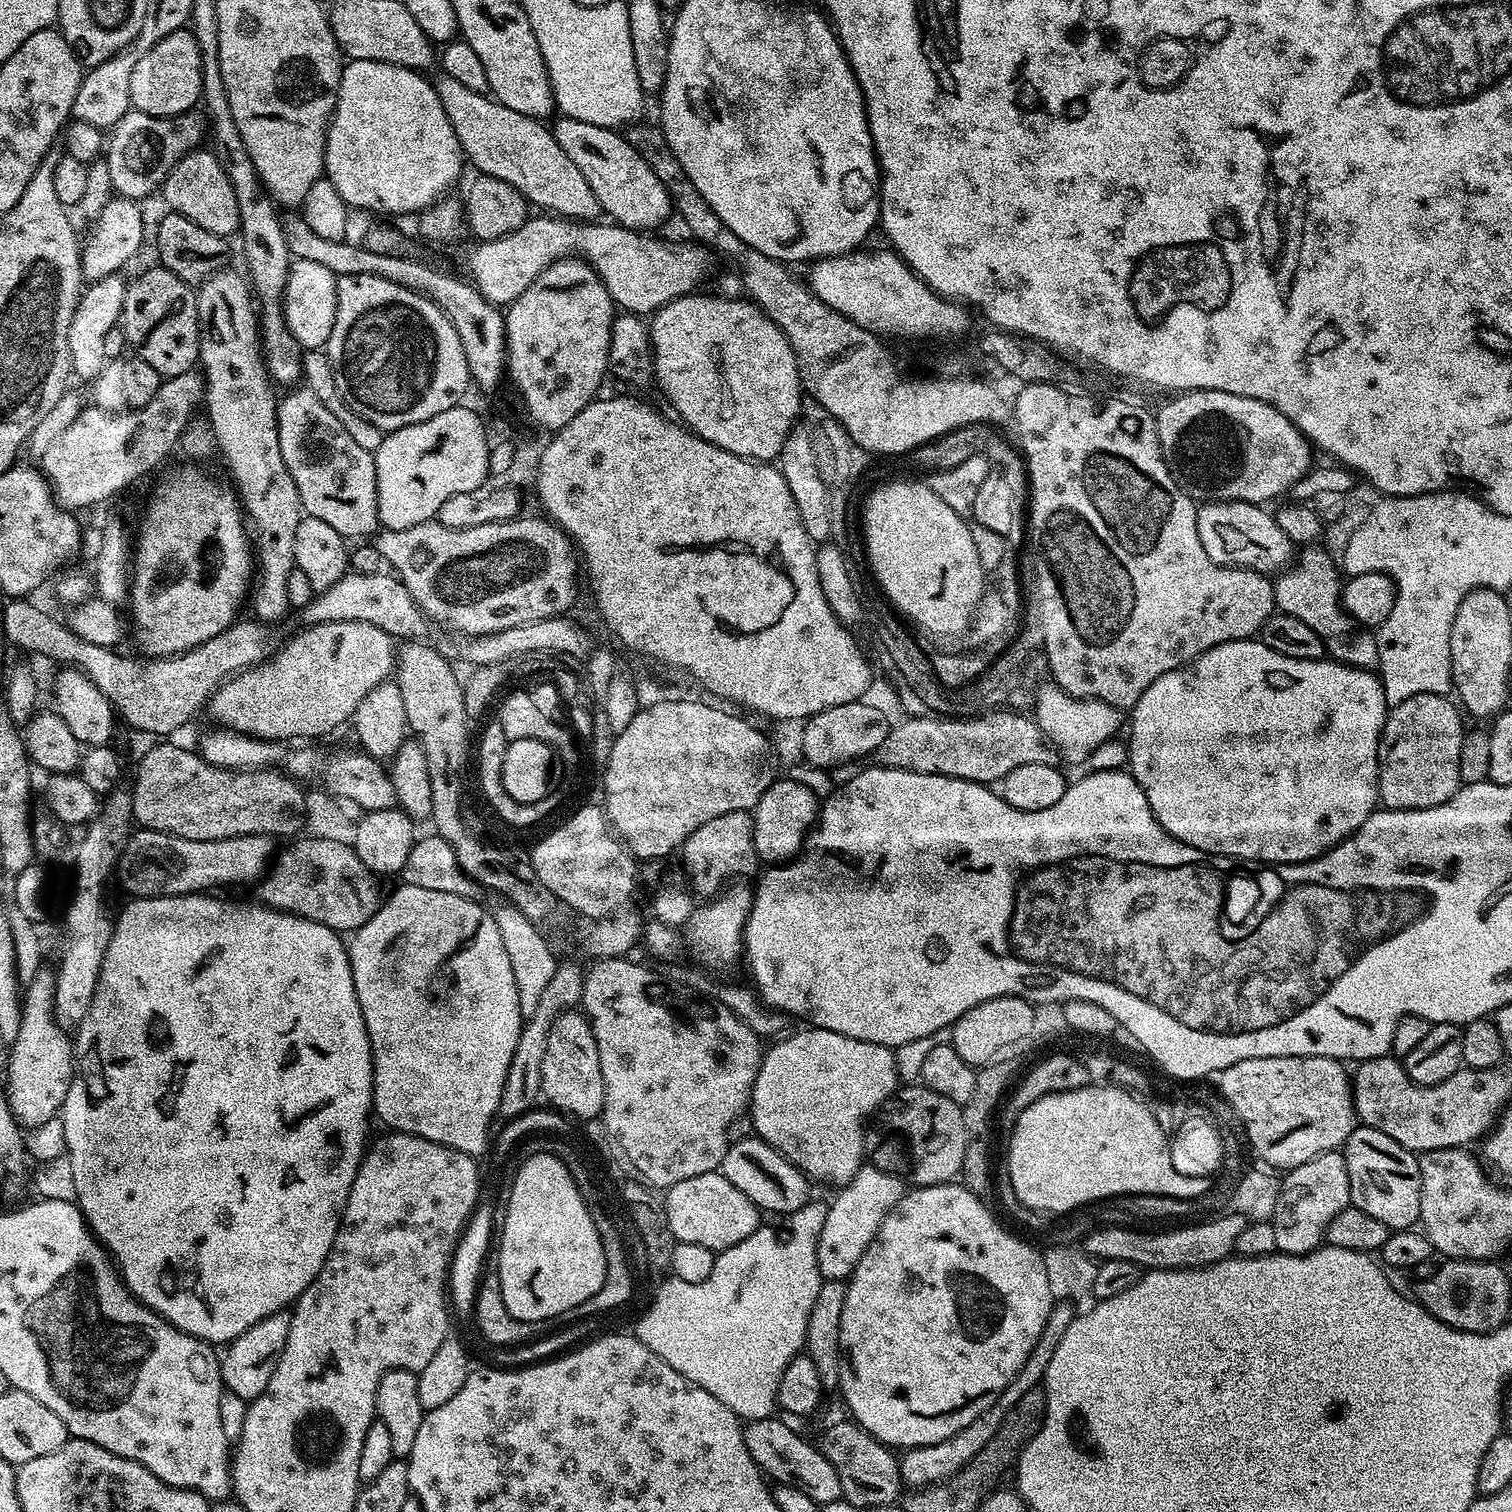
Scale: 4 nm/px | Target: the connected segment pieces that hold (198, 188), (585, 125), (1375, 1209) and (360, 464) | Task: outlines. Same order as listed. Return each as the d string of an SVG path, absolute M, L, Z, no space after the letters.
M193 150L184 156L168 172L162 185L164 200L173 212L182 214L190 222L202 226L202 230L210 230L210 234L231 237L239 233L240 215L238 214L238 198L234 198L234 186L230 186L230 178L222 170L218 158L210 150Z
M560 116L551 132L567 157L581 170L600 203L603 215L624 228L656 230L669 215L673 215L672 199L658 182L658 174L650 170L648 160L631 144L627 135L615 128L594 126L590 122L578 122L578 118Z
M1357 1126L1342 1146L1346 1174L1350 1174L1350 1204L1386 1222L1389 1230L1408 1230L1420 1218L1420 1161L1417 1153L1402 1147L1390 1134Z
M306 386L285 392L288 393L281 395L276 405L278 446L282 449L286 470L290 470L290 478L294 478L298 486L305 513L345 534L379 533L375 455L362 450L362 446L346 434L346 426L318 402L318 394Z

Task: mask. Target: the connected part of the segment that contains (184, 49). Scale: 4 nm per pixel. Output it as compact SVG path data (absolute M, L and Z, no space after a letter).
M191 31L166 34L162 42L138 58L134 74L130 74L132 108L151 116L180 116L184 112L193 111L202 100L203 69L200 47Z

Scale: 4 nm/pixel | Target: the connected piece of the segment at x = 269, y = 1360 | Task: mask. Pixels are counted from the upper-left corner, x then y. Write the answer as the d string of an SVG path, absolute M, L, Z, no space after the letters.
M291 1311L275 1312L262 1318L262 1322L250 1326L250 1330L246 1330L238 1338L234 1338L220 1356L221 1385L246 1402L257 1400L263 1392L267 1392L270 1378L274 1378L274 1370L278 1366L278 1358L282 1358L282 1350L286 1350L291 1321Z

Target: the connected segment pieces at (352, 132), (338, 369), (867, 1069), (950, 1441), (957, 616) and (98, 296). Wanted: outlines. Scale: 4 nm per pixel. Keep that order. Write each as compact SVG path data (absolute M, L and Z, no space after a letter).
M348 60L345 63L344 73L340 75L336 108L332 112L332 122L328 126L328 137L324 147L324 176L332 183L334 190L338 190L338 194L342 194L342 198L349 209L365 208L368 212L385 212L388 216L404 216L407 212L420 214L437 201L445 199L451 193L448 191L455 186L460 171L466 168L465 155L460 149L454 128L442 108L433 81L431 79L429 81L423 80L420 76L423 75L419 71L403 68L400 64L387 64L373 60Z
M346 274L337 279L338 286L338 314L334 316L334 330L330 330L330 338L326 345L328 361L334 370L334 386L340 397L346 402L354 414L366 418L375 428L380 428L385 434L398 430L402 426L414 426L418 422L426 422L426 418L434 418L434 414L442 414L442 410L450 410L461 403L460 400L470 389L470 377L466 366L466 354L462 354L462 342L458 342L458 330L446 318L446 314L430 298L422 294L400 286L398 282L392 282L386 278L380 278L374 274Z
M811 1026L805 1029L805 1032L777 1039L777 1044L763 1053L752 1091L752 1127L755 1135L786 1156L809 1181L843 1186L852 1181L865 1163L864 1123L867 1120L869 1123L873 1113L897 1091L896 1054L881 1044L855 1040L834 1030Z
M1061 1299L1059 1302L1053 1303L1050 1318L1046 1318L1046 1326L1042 1326L1042 1334L1038 1334L1038 1342L1034 1342L1034 1350L1030 1350L1030 1358L1026 1358L1022 1370L1018 1370L1018 1374L1014 1374L1010 1386L1006 1386L1006 1390L1002 1390L1002 1394L994 1402L994 1406L990 1406L990 1410L982 1410L982 1414L978 1418L974 1418L974 1422L970 1422L970 1426L965 1426L964 1429L958 1430L958 1434L954 1434L942 1442L921 1448L907 1449L899 1457L901 1481L907 1487L909 1484L909 1489L919 1490L934 1484L941 1484L943 1480L951 1480L953 1476L959 1474L984 1449L986 1442L990 1442L990 1438L994 1438L994 1434L998 1434L998 1430L1002 1426L1006 1414L1014 1406L1014 1402L1018 1402L1018 1398L1022 1398L1022 1394L1027 1394L1029 1390L1041 1387L1046 1374L1046 1366L1050 1366L1050 1358L1054 1358L1054 1350L1058 1350L1058 1342L1062 1342L1062 1334L1066 1334L1070 1322L1076 1317L1076 1310L1071 1300Z
M892 480L889 484L884 484L881 488L876 488L868 496L864 508L862 504L862 522L864 518L864 538L862 538L863 547L866 549L866 560L870 565L870 572L876 575L876 580L880 583L879 591L886 597L888 604L901 617L913 620L920 628L925 628L928 632L933 632L936 636L956 636L967 633L972 626L972 622L976 617L977 608L980 601L983 600L986 591L986 573L982 562L978 562L978 550L974 546L974 538L972 537L972 528L969 521L965 517L959 516L954 510L950 510L950 506L946 506L946 502L942 502L942 498L938 498L938 494L927 483L919 484L916 480Z
M123 275L107 276L89 283L80 293L80 301L76 304L74 318L70 322L70 358L72 372L80 375L88 382L95 381L105 371L105 339L110 330L120 324L120 315L124 309L124 300L128 297L128 284Z

